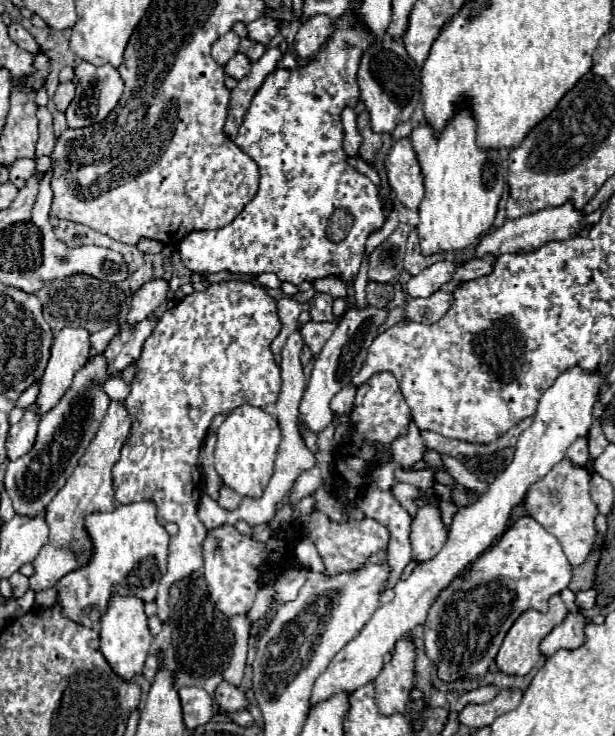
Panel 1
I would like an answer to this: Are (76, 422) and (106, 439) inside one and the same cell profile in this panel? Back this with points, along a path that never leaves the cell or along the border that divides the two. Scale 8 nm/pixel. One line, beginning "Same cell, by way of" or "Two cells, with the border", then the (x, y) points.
Two cells, with the border (75, 467), (99, 431), (99, 426), (105, 414), (107, 414), (109, 404), (112, 401)

